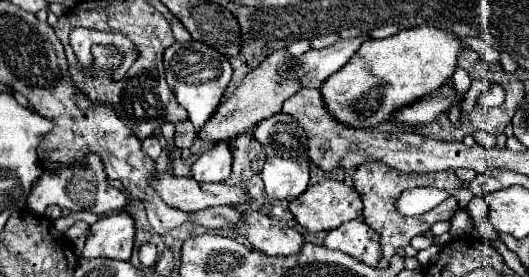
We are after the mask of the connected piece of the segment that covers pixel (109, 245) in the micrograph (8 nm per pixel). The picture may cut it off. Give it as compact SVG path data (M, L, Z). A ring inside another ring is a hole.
M117 212L97 220L89 228L89 236L83 248L85 258L115 258L115 260L129 260L133 250L133 218L125 212Z

